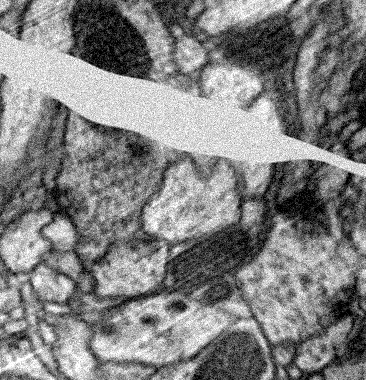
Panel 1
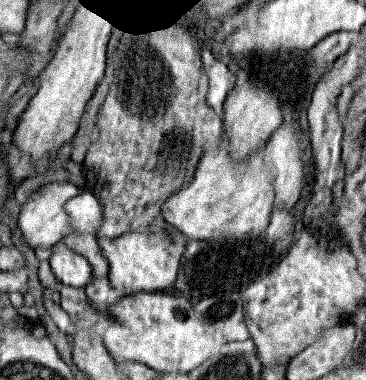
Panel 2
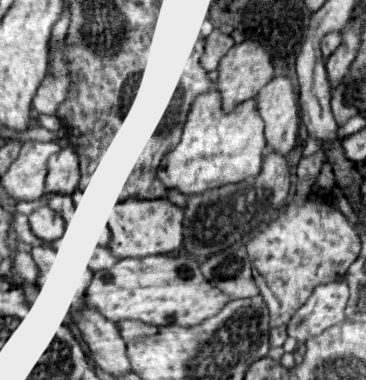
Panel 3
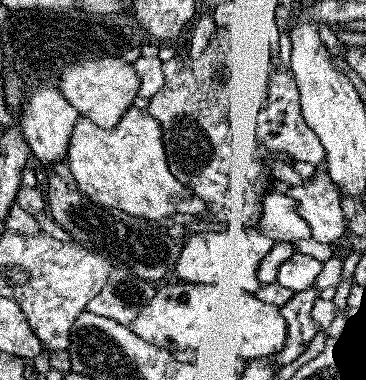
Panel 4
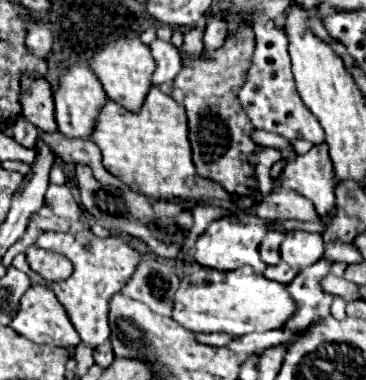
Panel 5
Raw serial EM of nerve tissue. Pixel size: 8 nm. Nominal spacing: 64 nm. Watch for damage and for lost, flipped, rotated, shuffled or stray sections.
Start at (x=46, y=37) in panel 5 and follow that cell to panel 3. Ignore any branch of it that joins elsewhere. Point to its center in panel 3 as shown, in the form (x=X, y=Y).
(x=329, y=43)

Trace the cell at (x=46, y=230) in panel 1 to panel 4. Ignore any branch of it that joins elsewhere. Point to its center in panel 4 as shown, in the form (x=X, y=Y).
(x=279, y=223)

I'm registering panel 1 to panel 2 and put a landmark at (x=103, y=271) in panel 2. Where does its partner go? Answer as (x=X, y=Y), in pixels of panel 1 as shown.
(x=88, y=288)

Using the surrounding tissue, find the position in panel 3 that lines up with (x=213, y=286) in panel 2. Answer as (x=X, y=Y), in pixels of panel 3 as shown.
(x=220, y=242)

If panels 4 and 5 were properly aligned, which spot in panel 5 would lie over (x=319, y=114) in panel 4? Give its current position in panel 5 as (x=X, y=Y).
(x=314, y=88)

